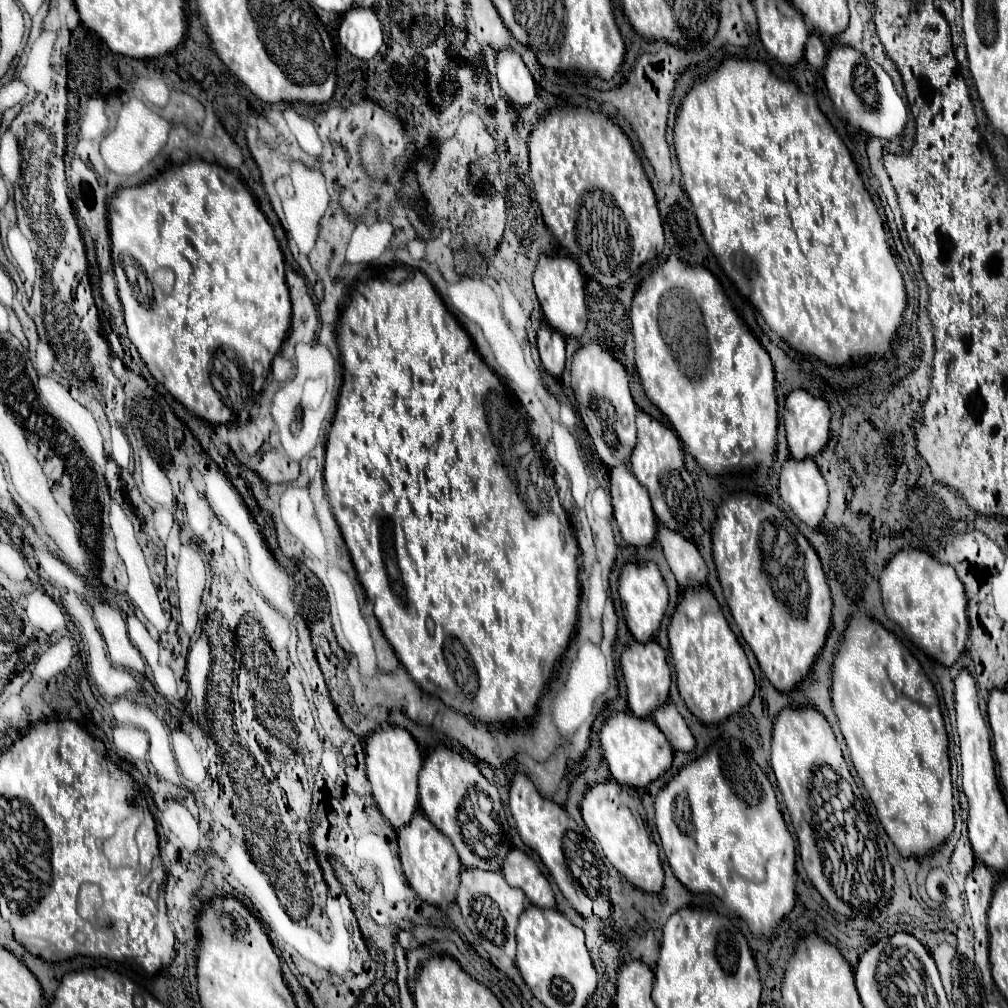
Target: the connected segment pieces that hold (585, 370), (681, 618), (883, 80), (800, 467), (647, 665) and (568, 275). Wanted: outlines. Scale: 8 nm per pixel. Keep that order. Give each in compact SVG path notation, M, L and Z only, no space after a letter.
M585 344L573 356L571 388L577 400L579 414L587 426L587 432L595 444L595 450L607 468L617 468L629 462L637 444L635 414L637 406L629 392L629 380L623 364L615 360L603 346Z
M707 586L685 590L671 618L669 642L677 672L679 694L701 724L719 724L743 708L755 692L755 676L747 654L729 628L715 596Z
M835 46L829 52L823 76L825 76L825 84L835 110L851 126L857 126L867 136L875 136L889 142L901 140L905 136L907 106L903 98L897 94L887 72L875 60L867 58L863 52L851 46Z
M789 458L783 464L779 494L801 522L811 530L819 530L827 510L827 484L811 458Z
M649 640L647 644L635 642L635 644L627 646L621 656L621 672L623 672L625 684L627 684L629 710L637 718L649 718L653 714L653 710L657 710L657 706L663 706L667 702L669 684L671 684L671 670L667 666L663 648L655 640Z
M565 254L555 256L541 256L537 270L533 274L533 286L537 300L541 304L545 322L561 332L563 336L581 336L587 326L587 306L585 306L585 290L583 290L583 276L575 260Z

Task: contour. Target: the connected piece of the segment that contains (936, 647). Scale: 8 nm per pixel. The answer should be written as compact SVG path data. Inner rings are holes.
M901 550L885 566L881 574L883 606L905 636L925 654L933 656L943 666L953 666L967 642L967 596L955 570L931 558L921 550Z

